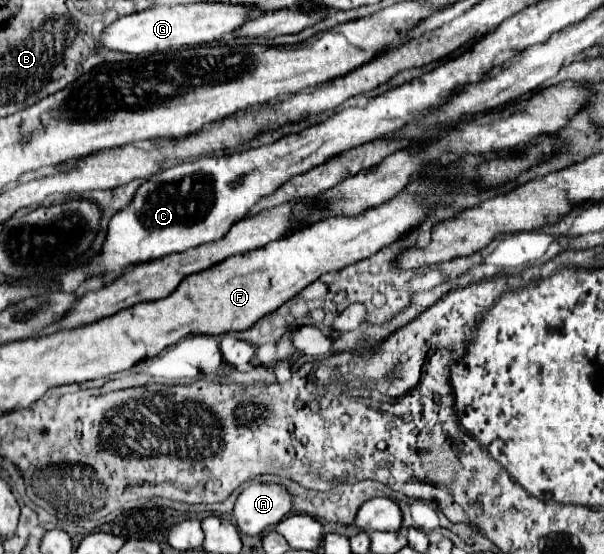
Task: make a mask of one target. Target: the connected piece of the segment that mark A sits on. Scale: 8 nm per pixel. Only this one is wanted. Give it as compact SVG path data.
M252 484L234 504L234 520L240 532L258 536L268 526L278 524L290 512L290 496L278 484Z

